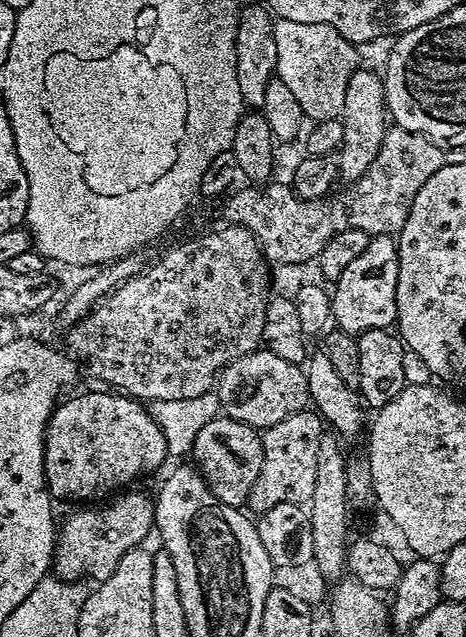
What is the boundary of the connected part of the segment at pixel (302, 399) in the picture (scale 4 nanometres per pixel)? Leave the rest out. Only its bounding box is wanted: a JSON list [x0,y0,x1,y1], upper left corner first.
[214,349,310,429]

